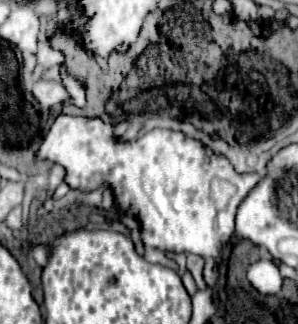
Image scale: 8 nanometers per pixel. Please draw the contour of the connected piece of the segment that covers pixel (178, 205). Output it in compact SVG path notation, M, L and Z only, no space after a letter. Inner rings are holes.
M66 114L54 120L48 136L40 146L38 158L62 164L68 170L66 182L72 188L94 190L98 188L98 184L110 186L118 208L126 214L136 216L136 220L142 224L142 242L146 248L158 248L162 252L192 252L204 258L216 258L220 254L220 248L232 238L234 216L240 202L262 180L260 174L234 172L224 156L216 156L212 150L204 148L192 138L186 138L182 132L156 128L138 140L118 144L112 136L112 126L102 122L100 118L74 118Z

